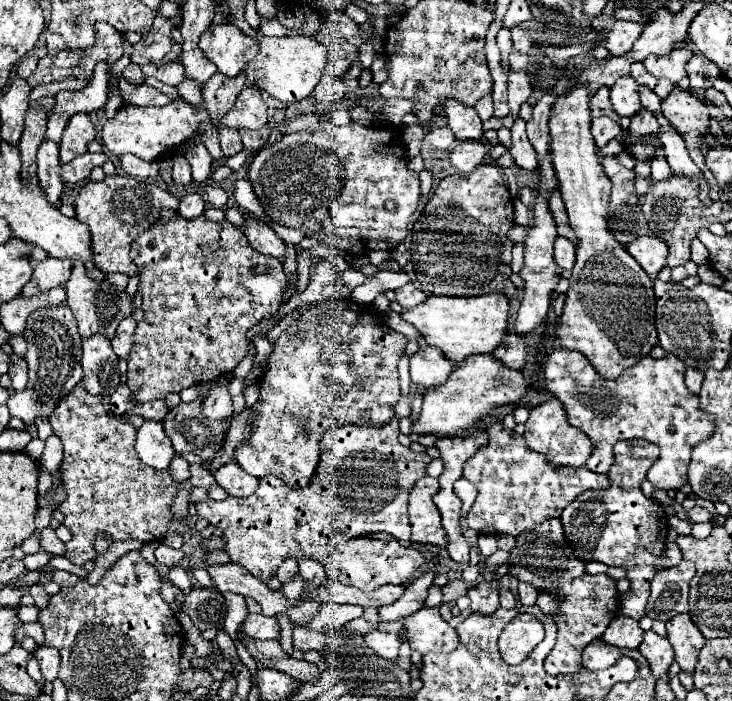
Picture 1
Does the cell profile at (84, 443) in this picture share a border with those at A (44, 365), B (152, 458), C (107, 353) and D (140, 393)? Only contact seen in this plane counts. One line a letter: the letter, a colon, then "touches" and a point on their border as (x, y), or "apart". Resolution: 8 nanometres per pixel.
A: touches (63, 397)
B: touches (141, 459)
C: touches (88, 391)
D: apart

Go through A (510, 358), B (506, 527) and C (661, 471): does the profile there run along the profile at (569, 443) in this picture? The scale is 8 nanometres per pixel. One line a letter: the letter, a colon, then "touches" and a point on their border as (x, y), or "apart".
A: apart
B: touches (546, 458)
C: touches (575, 427)

